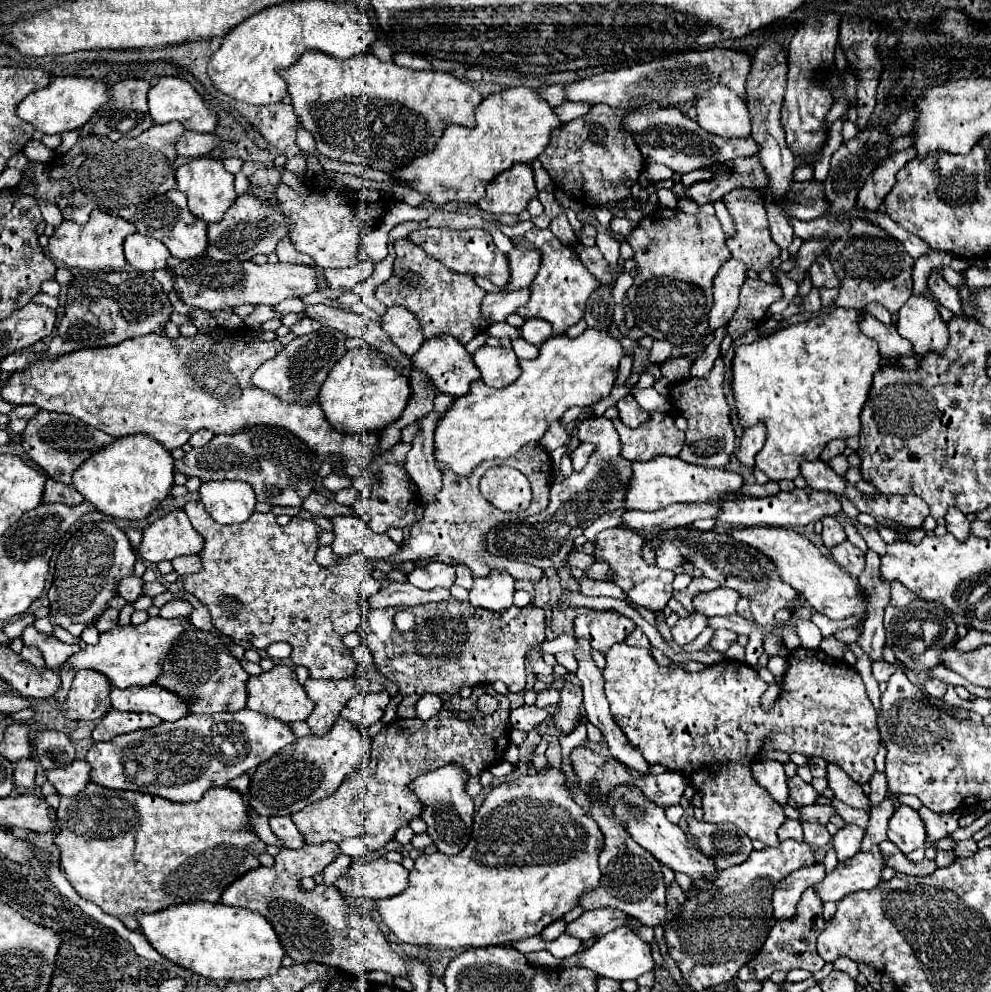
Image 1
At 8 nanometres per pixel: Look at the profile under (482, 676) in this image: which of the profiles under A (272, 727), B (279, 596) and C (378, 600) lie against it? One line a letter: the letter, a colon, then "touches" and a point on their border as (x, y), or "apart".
A: apart
B: touches (361, 622)
C: touches (412, 605)

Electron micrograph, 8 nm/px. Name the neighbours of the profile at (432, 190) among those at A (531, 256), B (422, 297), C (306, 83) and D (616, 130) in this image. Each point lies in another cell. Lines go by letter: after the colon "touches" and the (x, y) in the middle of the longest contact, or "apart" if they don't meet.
A: apart
B: apart
C: touches (441, 137)
D: touches (549, 141)

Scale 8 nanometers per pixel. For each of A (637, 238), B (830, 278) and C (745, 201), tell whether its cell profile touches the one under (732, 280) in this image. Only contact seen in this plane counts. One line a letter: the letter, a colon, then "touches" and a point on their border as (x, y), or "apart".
A: touches (712, 292)
B: apart
C: touches (740, 260)

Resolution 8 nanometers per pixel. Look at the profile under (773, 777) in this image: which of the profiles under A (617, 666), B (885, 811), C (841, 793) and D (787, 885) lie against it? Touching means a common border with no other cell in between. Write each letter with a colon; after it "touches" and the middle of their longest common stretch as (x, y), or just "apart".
A: touches (761, 785)
B: apart
C: apart
D: apart

